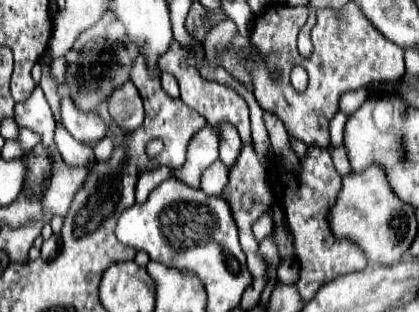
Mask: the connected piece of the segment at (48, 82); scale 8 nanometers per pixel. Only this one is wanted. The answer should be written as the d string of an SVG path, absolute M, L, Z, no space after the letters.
M44 67L44 71L42 71L42 81L40 81L40 87L44 89L44 95L46 95L46 99L48 99L50 107L52 107L52 111L54 111L56 121L60 121L60 115L58 115L58 101L60 101L60 95L58 95L58 87L56 87L56 83L50 79L48 67Z

